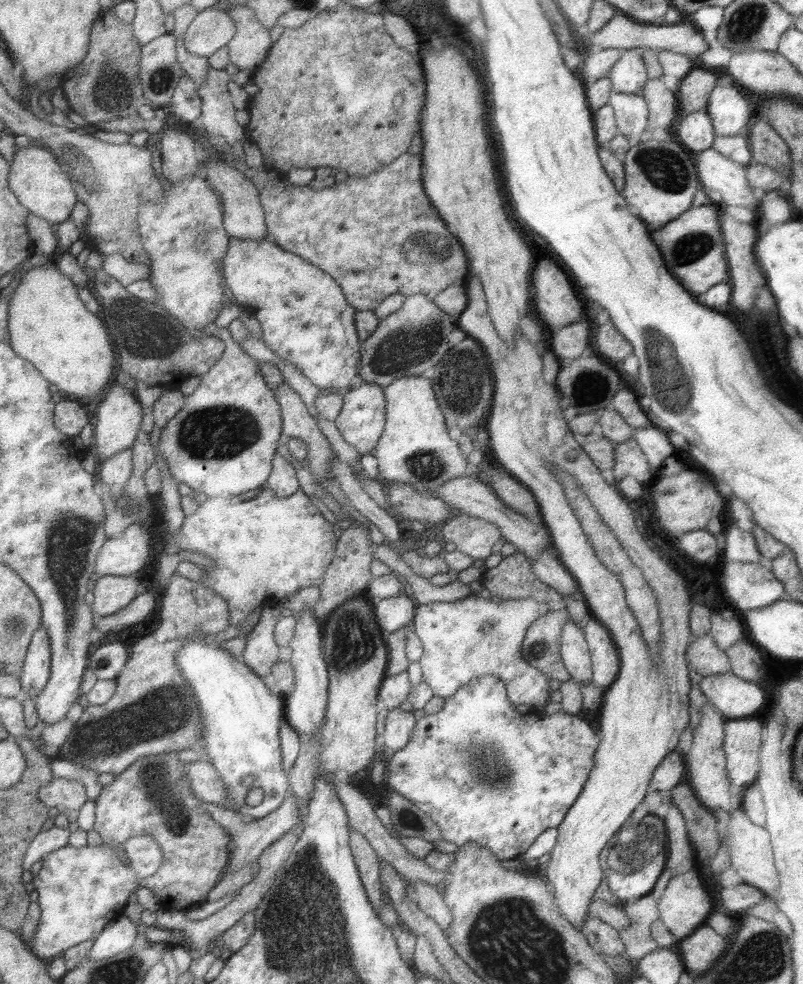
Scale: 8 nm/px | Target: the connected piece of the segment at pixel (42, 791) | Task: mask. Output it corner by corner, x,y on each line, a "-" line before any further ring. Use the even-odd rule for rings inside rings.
51,778
51,782
37,790
37,798
49,810
65,814
69,822
75,822
79,818
79,808
87,802
87,790
79,780

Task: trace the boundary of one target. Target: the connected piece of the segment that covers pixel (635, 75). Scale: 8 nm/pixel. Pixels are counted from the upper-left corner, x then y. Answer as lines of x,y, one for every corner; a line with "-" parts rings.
621,54
609,70
611,90
621,94
641,94
647,84
647,68
639,54

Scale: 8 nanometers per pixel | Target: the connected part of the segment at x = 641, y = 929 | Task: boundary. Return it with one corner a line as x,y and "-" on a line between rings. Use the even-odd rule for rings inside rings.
663,872
657,878
655,888
649,892
649,896
625,902
621,908
629,920
629,926
619,930
619,938
625,944
627,958
633,962
639,962
643,956
647,956
649,952
659,948
659,944
651,938
651,924
655,920
659,920
657,902
661,898
661,894
665,892
665,886
669,884
669,880
671,880
671,876
667,872

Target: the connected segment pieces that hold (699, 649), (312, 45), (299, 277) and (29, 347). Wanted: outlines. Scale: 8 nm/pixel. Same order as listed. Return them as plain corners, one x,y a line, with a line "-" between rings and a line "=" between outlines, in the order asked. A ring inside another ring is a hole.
703,634
695,636
691,644
687,646
687,664
695,666
697,674
701,676
711,676
711,674
725,674
731,672
731,662
725,652
721,652
715,646
713,636
=
339,2
333,10
325,10
325,14
313,14
313,18
309,18
309,22
305,22
305,26
297,26
297,30
285,30
281,32
279,40
273,42
273,46
269,48
269,54
265,58
265,62
251,72
249,78
251,84
255,84
259,88
257,94
253,94
249,98
249,124
245,126
245,134
247,140
255,142
255,146
261,150
263,160
269,168
273,168
275,172
287,174
289,170
301,168
301,170
317,170
317,168
331,168
333,172
347,172
347,176
351,178
361,178
367,176
383,166
389,166
393,160
397,160
401,154
407,154
409,142
415,134
419,134
419,126
417,122
421,120
421,112
425,106
425,74
423,68
417,64
417,60
411,58
411,54
403,48
399,48
397,44
393,44
391,36
383,30
383,18
381,14
369,14
363,8
355,8
349,2
=
229,238
221,268
237,304
249,310
263,326
263,342
281,358
295,366
315,388
349,390
349,382
359,374
361,338
355,330
357,310
347,304
339,284
279,244
263,240
=
51,262
31,268
11,286
11,296
7,302
7,332
13,354
29,362
41,374
41,378
45,378
47,384
53,384
63,394
63,398
91,400
103,394
109,376
113,376
113,368
117,368
117,362
113,360
115,348
109,340
109,332
101,316
85,308
85,304
79,300
77,286

